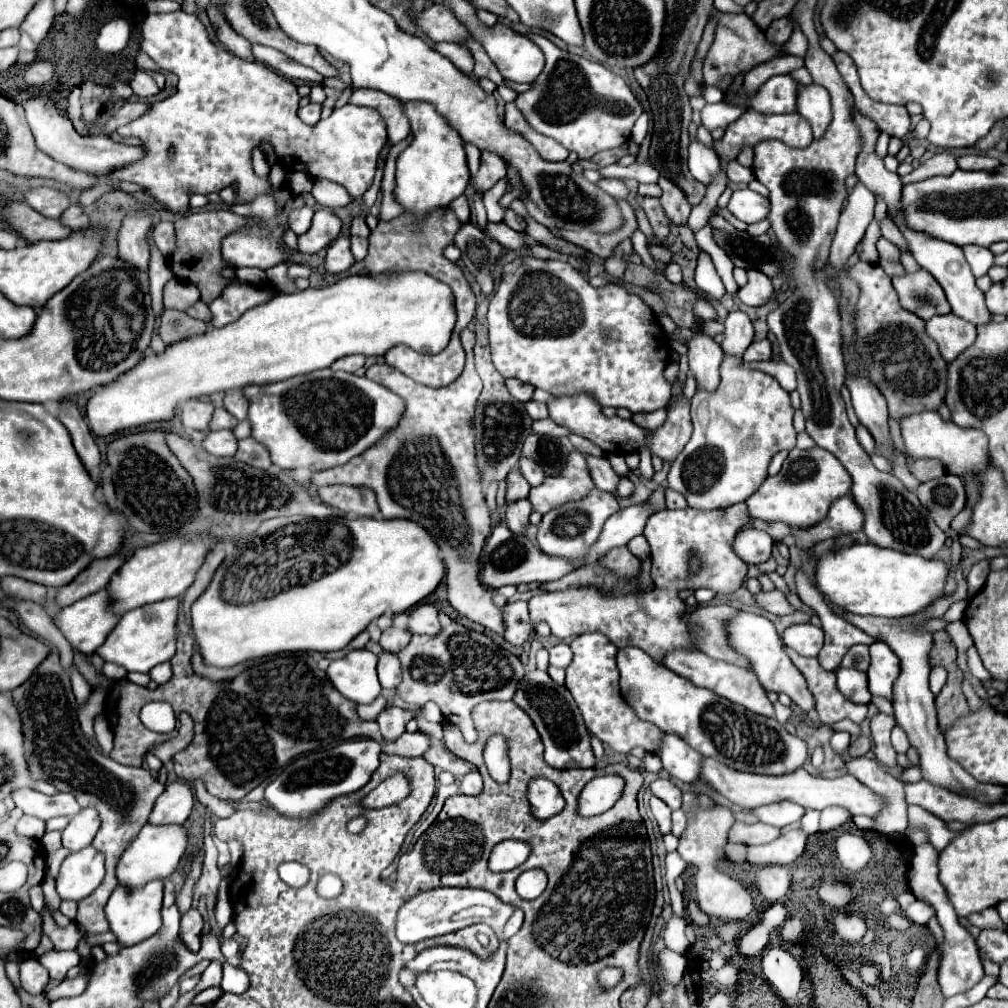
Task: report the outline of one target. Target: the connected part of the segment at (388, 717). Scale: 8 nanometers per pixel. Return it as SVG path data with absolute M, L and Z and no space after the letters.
M387 707L383 709L376 721L381 724L384 729L384 739L387 741L395 741L405 732L405 723L413 717L411 711L405 711L401 707Z

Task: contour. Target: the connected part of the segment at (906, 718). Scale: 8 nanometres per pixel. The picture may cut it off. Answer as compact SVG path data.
M919 611L917 615L909 615L909 617L901 617L901 619L885 619L885 617L861 617L861 615L853 615L853 613L837 613L841 619L845 619L847 623L859 627L861 631L865 631L867 635L871 635L873 639L881 639L883 643L889 645L891 651L895 651L895 655L901 661L901 671L899 677L893 683L893 707L895 707L895 719L897 725L905 729L909 741L913 747L917 747L919 751L919 767L923 771L923 779L945 787L945 789L973 789L979 791L975 795L975 799L983 801L983 803L997 803L1001 801L1001 797L1005 795L1005 787L1001 785L987 785L987 783L979 783L975 781L967 771L963 771L963 767L949 759L947 755L947 747L945 747L945 739L937 727L937 711L935 711L935 697L929 691L929 673L931 673L931 663L929 663L929 653L933 647L933 633L925 631L925 623L929 621L925 617L925 611Z

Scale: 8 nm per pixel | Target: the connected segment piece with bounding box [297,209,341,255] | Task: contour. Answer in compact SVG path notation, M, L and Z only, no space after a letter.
M327 209L315 213L311 229L297 237L297 245L301 253L319 253L325 249L341 231L341 221Z

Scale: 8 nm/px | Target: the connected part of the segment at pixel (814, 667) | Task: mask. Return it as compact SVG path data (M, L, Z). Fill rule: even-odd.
M785 647L785 653L805 677L807 687L815 699L815 711L819 715L821 725L831 725L841 719L861 723L867 717L867 705L857 705L839 693L835 685L835 671L823 669L817 657L801 657L789 647Z

